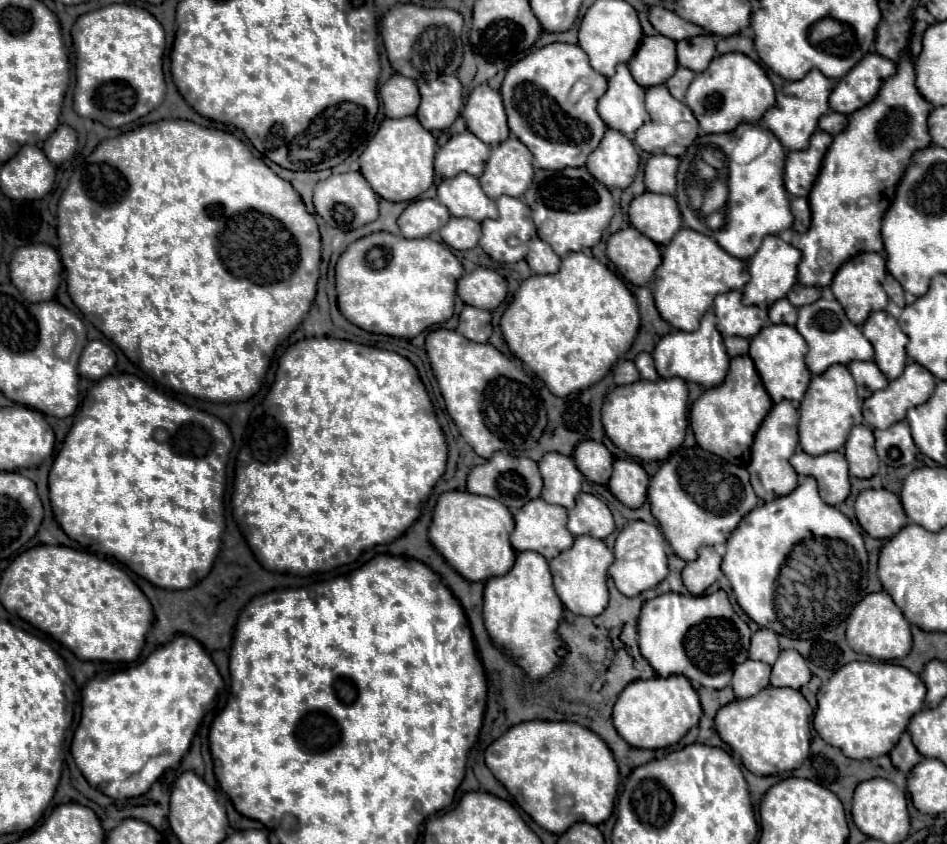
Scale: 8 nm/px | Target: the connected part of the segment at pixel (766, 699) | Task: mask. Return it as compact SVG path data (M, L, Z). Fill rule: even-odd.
M763 689L757 697L749 699L735 699L721 707L715 715L715 729L719 737L741 757L741 763L753 773L753 775L777 775L781 771L793 771L803 765L803 761L809 757L809 717L813 709L805 701L805 697L795 689Z

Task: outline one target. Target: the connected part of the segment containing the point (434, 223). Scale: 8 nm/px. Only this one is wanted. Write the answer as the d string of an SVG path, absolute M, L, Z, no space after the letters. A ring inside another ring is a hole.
M417 199L405 207L397 219L397 225L405 239L419 239L439 231L449 217L449 209L445 209L445 205L437 199Z

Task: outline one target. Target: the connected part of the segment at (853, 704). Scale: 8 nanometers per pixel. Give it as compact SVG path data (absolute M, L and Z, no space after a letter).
M851 661L849 665L843 665L833 679L827 681L827 685L819 691L819 705L813 717L815 731L819 737L841 749L843 755L851 759L873 759L887 755L893 745L897 745L901 733L907 729L909 719L923 709L925 699L925 685L919 679L919 675L911 673L909 669L893 663L873 663L873 661Z

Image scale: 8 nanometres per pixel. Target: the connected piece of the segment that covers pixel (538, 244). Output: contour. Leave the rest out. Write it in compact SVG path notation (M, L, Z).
M533 237L533 241L529 241L527 263L533 269L533 273L557 273L561 265L561 257L545 241Z

